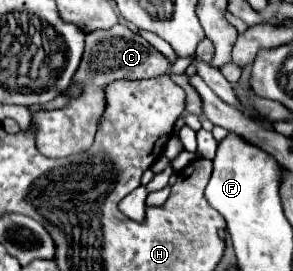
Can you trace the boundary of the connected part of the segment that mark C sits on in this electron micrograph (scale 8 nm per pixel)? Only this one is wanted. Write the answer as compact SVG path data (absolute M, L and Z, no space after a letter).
M115 25L107 31L87 33L85 53L81 65L73 77L73 83L81 85L79 95L71 95L63 109L33 113L31 125L35 129L35 145L45 157L69 157L89 149L93 143L99 119L105 111L105 87L117 79L151 79L167 73L169 61L155 51L141 35L135 35L123 25Z

